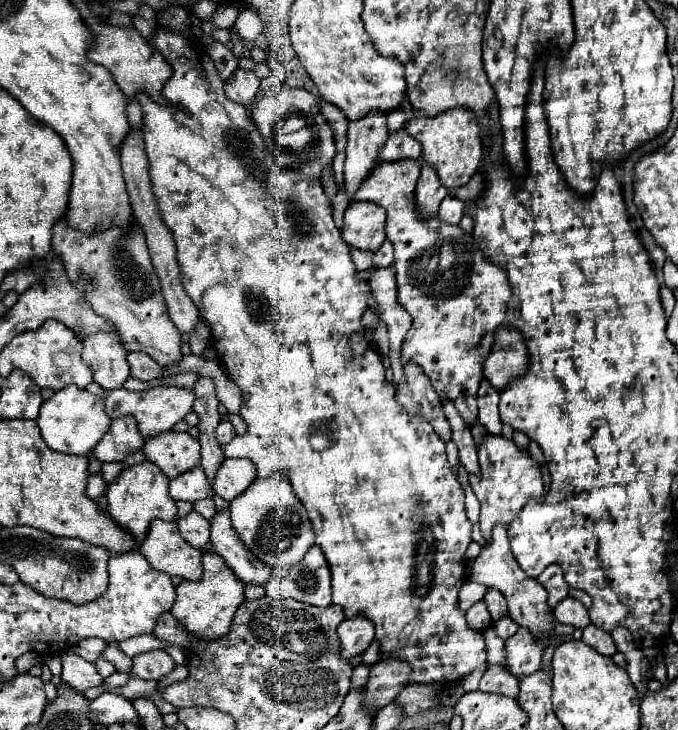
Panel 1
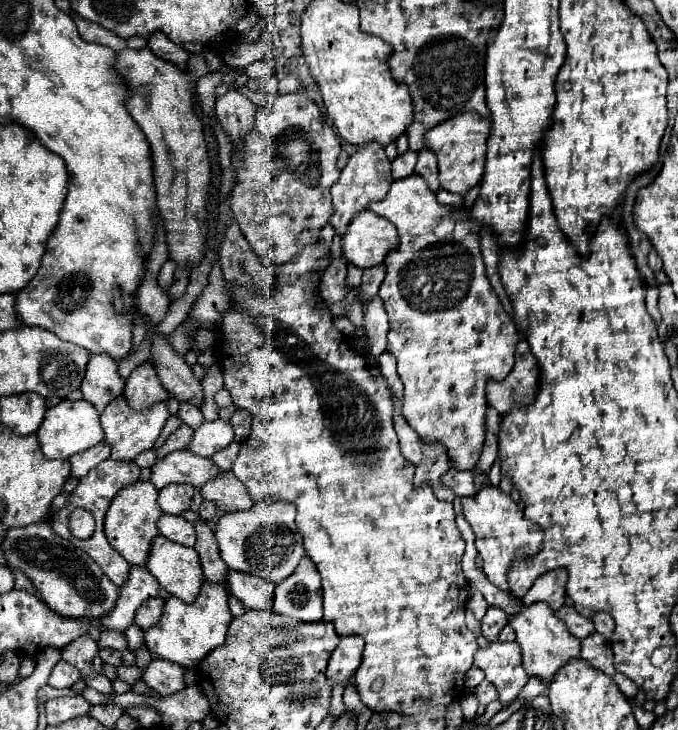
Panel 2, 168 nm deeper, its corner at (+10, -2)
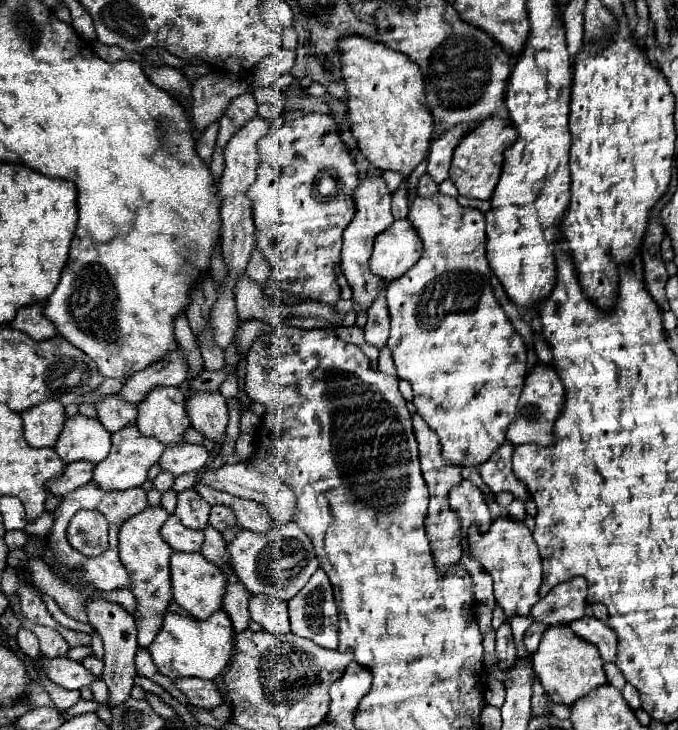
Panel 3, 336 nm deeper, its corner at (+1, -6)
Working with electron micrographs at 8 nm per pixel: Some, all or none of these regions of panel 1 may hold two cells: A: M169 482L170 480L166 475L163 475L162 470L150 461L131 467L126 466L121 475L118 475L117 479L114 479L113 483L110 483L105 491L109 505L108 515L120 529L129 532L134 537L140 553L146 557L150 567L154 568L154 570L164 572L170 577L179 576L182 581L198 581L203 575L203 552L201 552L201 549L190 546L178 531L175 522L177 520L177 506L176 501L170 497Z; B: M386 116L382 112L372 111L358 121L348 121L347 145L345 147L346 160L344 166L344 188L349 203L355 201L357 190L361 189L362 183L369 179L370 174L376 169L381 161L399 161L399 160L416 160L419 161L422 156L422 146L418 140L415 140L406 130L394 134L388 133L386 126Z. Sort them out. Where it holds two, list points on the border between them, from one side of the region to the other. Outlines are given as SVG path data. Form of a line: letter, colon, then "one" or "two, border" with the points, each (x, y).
A: two, border (174, 521), (155, 519), (149, 526), (143, 542), (138, 546)
B: two, border (389, 134), (388, 139), (380, 149), (380, 156), (383, 159)

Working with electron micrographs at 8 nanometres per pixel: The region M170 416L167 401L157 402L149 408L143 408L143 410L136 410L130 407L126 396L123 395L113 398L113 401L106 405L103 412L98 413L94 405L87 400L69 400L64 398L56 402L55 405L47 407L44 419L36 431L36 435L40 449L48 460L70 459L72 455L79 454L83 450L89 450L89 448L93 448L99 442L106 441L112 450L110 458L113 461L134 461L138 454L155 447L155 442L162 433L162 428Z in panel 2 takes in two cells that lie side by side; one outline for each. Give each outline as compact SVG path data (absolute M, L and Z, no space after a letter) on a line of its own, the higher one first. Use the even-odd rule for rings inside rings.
M125 395L113 398L103 412L99 413L105 441L109 444L113 461L134 461L138 454L155 447L155 442L162 433L162 428L170 418L167 401L157 402L149 408L136 410L130 407Z
M61 399L55 405L47 407L43 421L36 431L40 449L48 460L70 459L72 455L93 448L105 441L99 413L87 400Z

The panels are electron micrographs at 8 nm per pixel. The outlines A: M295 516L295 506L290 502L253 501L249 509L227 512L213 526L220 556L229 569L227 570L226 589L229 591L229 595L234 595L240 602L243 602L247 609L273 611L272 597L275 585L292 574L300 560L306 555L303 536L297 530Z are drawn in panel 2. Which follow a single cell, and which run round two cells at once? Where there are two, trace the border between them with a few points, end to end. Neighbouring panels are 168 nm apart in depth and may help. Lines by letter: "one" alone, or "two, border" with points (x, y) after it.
A: two, border (229, 569), (233, 568), (241, 572), (251, 573), (274, 585)

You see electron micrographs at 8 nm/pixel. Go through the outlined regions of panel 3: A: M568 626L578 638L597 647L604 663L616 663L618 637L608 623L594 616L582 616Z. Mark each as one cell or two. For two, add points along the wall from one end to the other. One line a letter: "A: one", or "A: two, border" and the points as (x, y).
A: one

